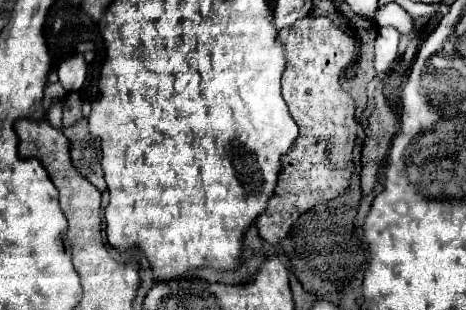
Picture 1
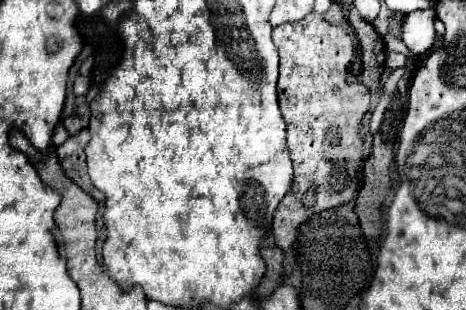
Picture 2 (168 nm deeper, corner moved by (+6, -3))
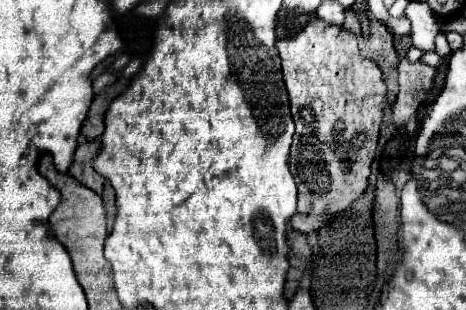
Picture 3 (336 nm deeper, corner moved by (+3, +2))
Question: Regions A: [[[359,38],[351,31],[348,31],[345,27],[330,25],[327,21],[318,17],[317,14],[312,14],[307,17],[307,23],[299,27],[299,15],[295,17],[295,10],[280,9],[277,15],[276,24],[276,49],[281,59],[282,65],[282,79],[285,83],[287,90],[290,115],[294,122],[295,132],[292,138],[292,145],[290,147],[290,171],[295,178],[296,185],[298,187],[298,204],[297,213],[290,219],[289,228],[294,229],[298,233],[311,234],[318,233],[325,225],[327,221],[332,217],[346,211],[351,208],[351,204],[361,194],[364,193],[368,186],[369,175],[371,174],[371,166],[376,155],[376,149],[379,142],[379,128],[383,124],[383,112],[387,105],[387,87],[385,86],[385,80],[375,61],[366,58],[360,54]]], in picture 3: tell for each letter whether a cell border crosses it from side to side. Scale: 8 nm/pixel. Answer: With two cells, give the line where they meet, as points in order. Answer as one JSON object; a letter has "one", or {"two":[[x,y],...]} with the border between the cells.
{"A":"one"}

